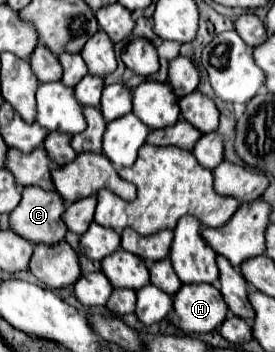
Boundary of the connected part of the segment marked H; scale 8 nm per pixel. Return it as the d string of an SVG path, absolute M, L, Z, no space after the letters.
M181 285L173 295L173 309L179 319L171 319L171 323L187 335L209 333L227 315L227 305L213 285Z

